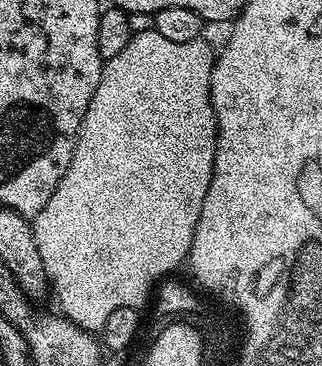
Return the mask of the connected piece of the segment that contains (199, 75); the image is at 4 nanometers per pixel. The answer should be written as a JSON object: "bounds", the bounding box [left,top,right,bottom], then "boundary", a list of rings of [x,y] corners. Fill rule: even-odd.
{"bounds":[32,28,216,332],"boundary":[[[155,28],[133,33],[130,44],[118,52],[118,56],[104,62],[104,71],[98,80],[98,88],[94,88],[94,96],[86,108],[86,116],[80,125],[80,135],[76,137],[76,147],[70,160],[70,168],[66,176],[54,188],[54,196],[46,200],[46,208],[38,212],[32,222],[34,240],[38,244],[38,253],[42,256],[42,264],[46,268],[46,276],[50,283],[51,293],[56,294],[59,313],[68,317],[78,328],[98,332],[106,324],[110,312],[117,308],[143,307],[143,302],[157,289],[158,283],[188,257],[188,250],[194,240],[194,232],[198,224],[198,216],[202,212],[202,200],[206,200],[206,192],[210,188],[210,180],[214,172],[214,156],[216,155],[216,117],[210,100],[210,80],[212,65],[216,63],[214,46],[204,42],[203,37],[186,40],[186,44],[178,44],[178,40],[170,40],[162,36]]]}

